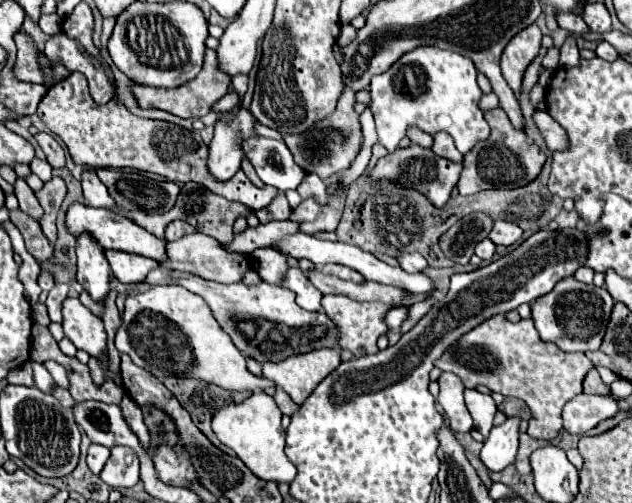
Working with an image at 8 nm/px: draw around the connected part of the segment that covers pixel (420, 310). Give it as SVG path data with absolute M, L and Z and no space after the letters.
M433 296L427 298L427 300L417 302L413 306L409 307L409 318L403 322L401 326L401 332L406 333L413 328L417 322L429 312L434 302Z

